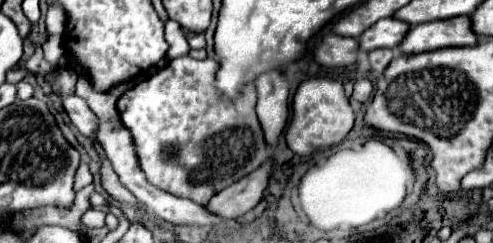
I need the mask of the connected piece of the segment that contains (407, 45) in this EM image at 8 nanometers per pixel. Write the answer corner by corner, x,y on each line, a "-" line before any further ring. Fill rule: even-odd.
451,17
447,21
429,21
413,25
397,49
401,55
417,55
425,51
465,47
475,43
477,35
471,31
469,17

